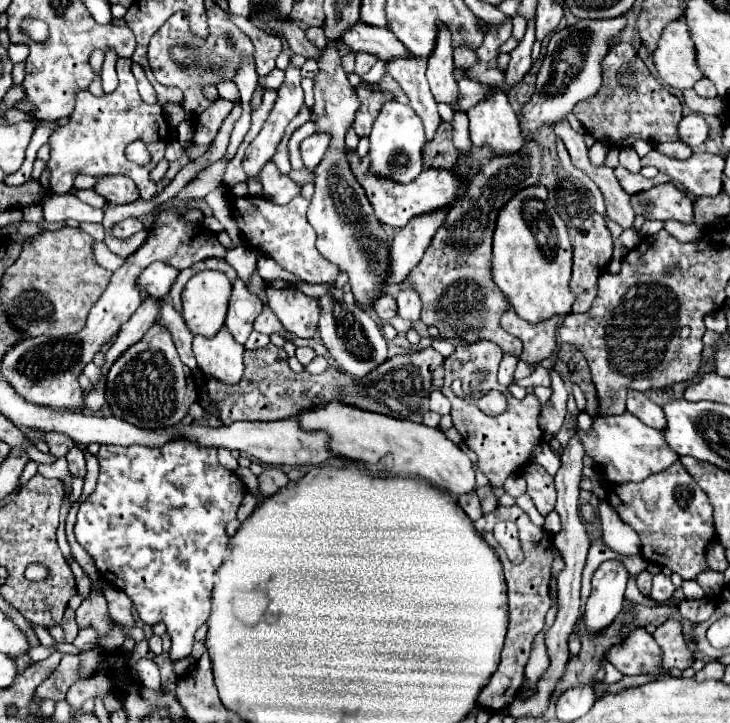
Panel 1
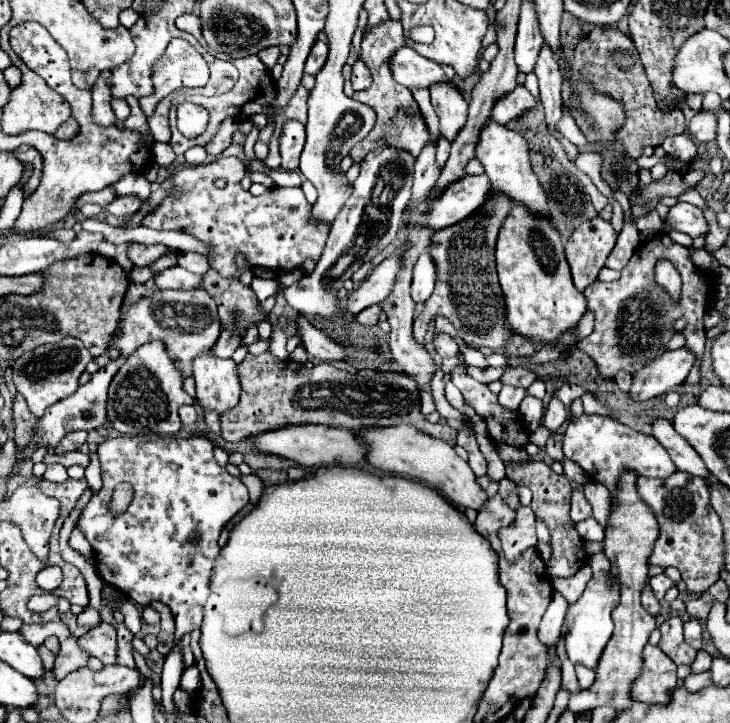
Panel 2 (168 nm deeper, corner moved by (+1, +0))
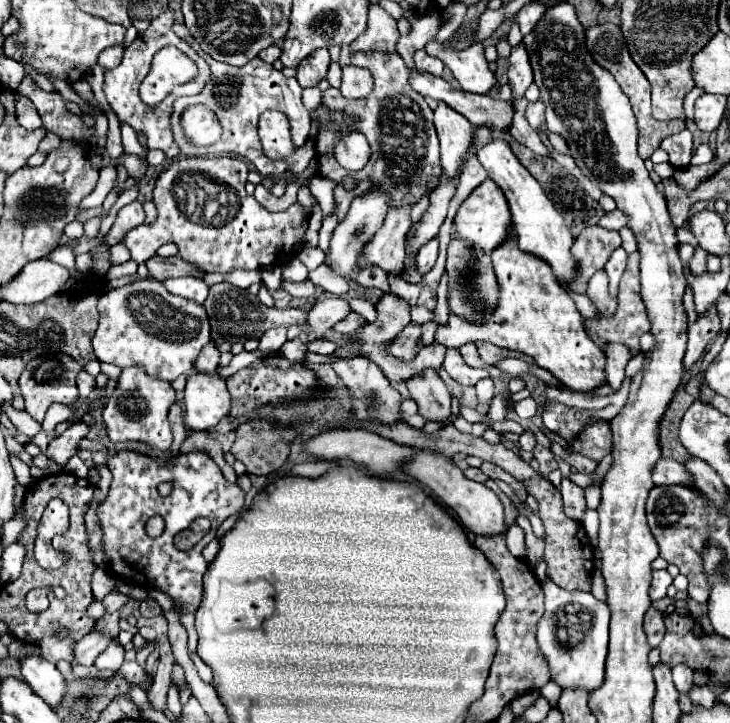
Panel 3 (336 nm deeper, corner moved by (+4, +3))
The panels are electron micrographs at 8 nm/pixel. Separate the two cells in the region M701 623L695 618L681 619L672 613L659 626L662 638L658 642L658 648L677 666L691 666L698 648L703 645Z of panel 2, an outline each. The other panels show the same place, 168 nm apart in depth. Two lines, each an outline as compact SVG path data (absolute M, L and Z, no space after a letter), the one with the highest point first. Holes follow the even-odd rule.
M672 613L659 626L662 638L658 642L658 648L671 658L677 666L691 666L697 656L698 649L687 644L683 636L683 621L678 615Z
M686 618L683 621L683 636L688 645L698 649L703 645L703 629L701 621L695 618Z

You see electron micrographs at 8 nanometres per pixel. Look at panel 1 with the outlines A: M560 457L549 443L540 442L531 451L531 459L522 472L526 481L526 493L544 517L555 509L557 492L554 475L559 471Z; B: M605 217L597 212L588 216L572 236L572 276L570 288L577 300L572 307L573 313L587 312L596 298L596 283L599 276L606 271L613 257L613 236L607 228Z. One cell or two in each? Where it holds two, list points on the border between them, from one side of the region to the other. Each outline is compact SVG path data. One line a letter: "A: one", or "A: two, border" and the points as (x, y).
A: two, border (529, 462), (540, 464), (553, 476)
B: one

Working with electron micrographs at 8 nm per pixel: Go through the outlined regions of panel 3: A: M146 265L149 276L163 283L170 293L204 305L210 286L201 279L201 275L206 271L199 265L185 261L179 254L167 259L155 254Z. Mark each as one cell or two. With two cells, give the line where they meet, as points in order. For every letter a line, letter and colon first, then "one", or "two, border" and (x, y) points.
A: two, border (200, 278), (181, 276), (168, 278), (163, 283)

